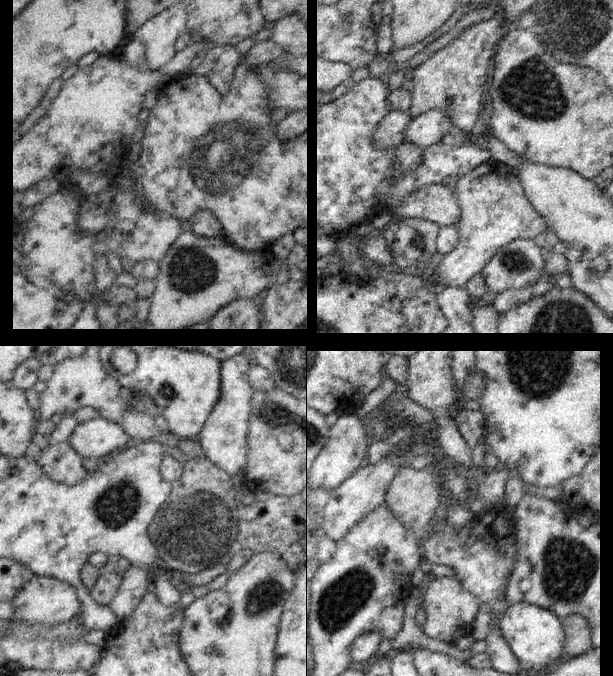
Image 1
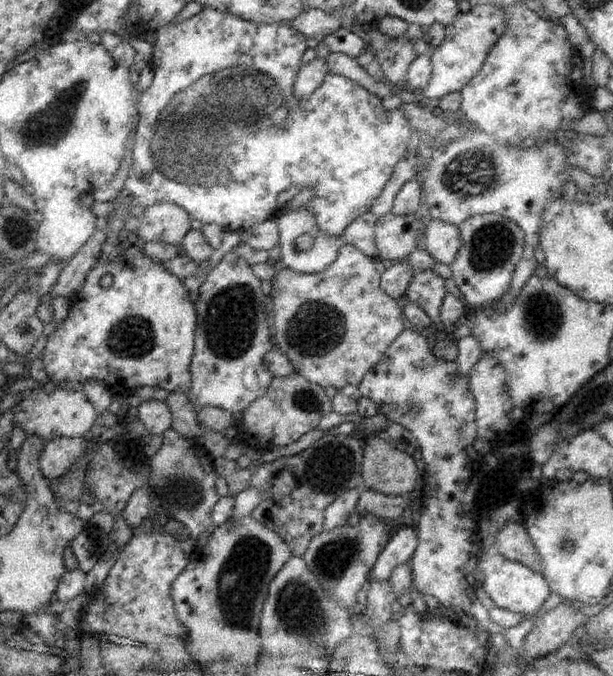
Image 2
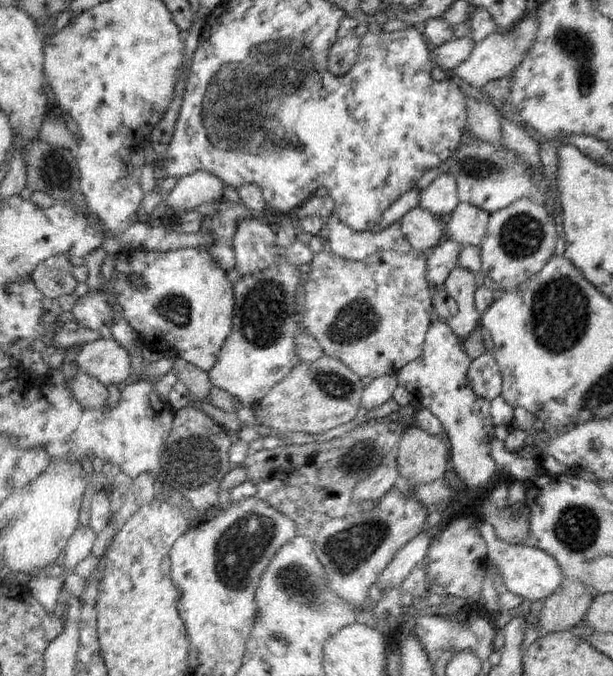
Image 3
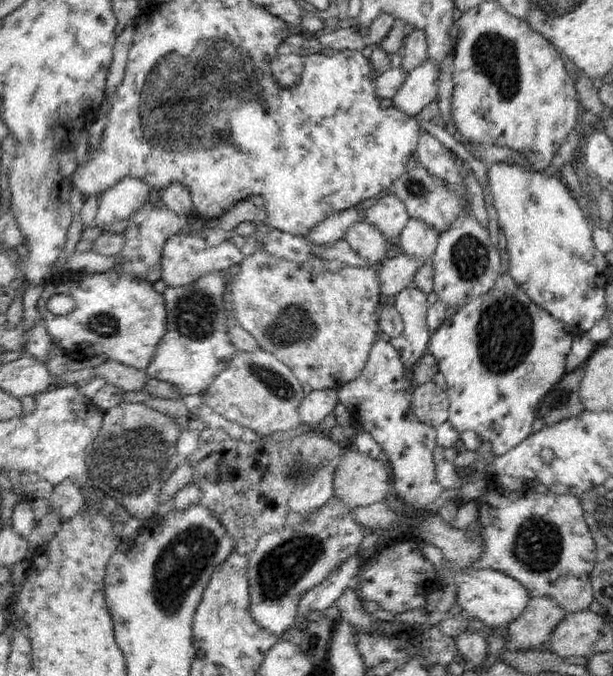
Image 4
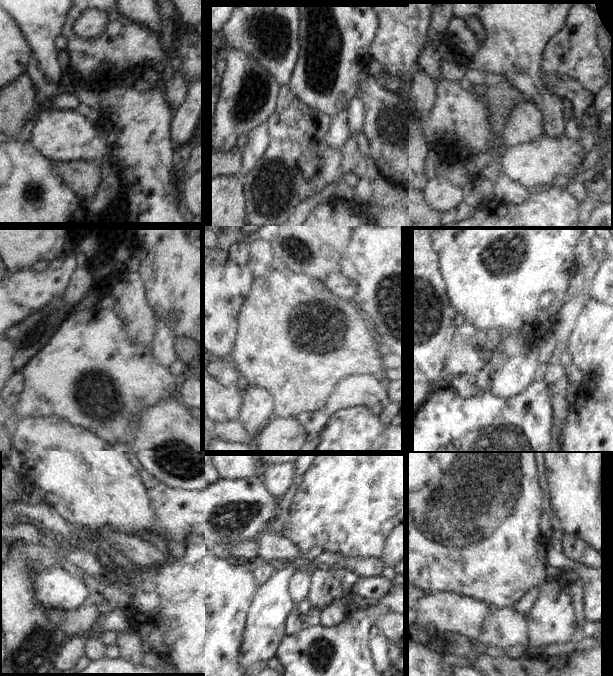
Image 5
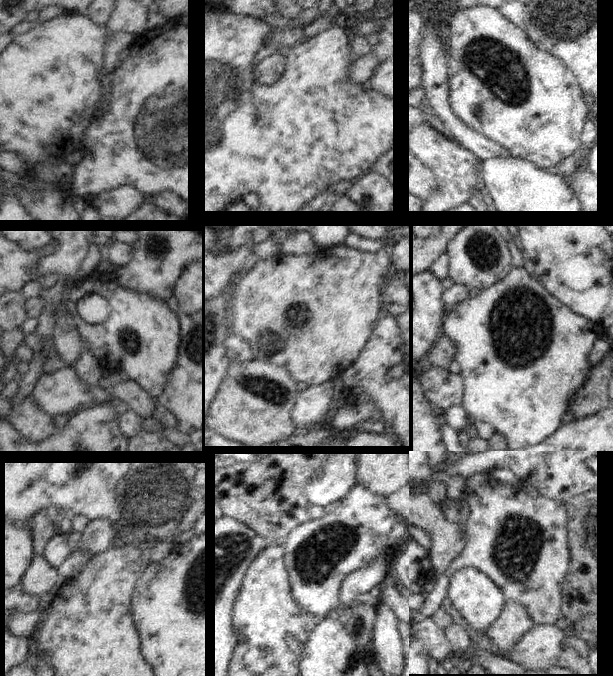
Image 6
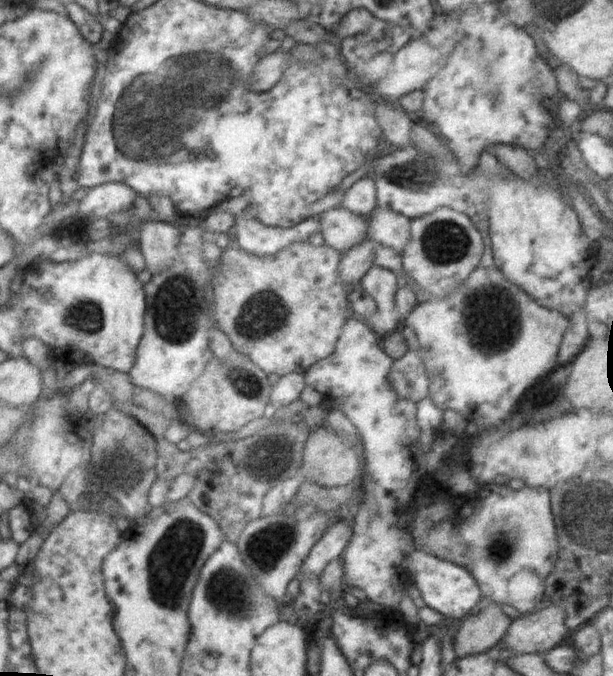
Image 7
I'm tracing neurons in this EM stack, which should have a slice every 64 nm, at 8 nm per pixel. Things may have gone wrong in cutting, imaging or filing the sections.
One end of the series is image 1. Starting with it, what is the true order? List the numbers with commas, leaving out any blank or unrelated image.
1, 6, 4, 3, 7, 5, 2

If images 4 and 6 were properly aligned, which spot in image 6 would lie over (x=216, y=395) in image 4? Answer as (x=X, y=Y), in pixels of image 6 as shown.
(x=217, y=417)

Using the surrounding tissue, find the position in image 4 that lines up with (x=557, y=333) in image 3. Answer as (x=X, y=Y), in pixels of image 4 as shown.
(x=505, y=354)

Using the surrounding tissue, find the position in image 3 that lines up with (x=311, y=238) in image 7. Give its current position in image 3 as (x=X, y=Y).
(x=398, y=243)

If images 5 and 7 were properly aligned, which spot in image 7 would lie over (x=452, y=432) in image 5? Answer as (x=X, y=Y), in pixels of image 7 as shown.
(x=194, y=169)

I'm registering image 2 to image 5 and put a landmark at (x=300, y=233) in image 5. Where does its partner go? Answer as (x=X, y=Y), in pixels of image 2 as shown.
(x=297, y=413)

